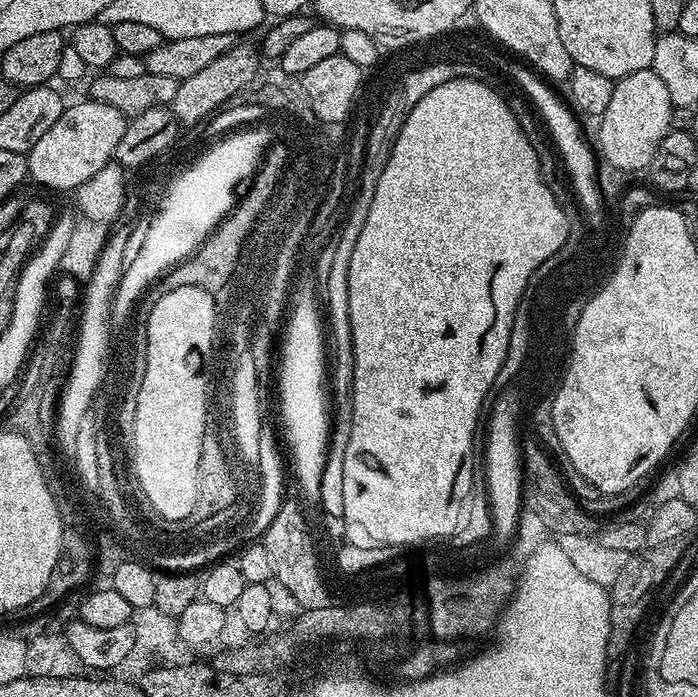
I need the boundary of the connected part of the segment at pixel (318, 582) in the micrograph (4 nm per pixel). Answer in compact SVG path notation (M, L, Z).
M291 498L279 501L277 516L263 529L262 543L266 554L270 554L272 575L275 583L280 583L294 599L300 603L301 609L322 610L330 604L326 580L318 577L313 564L312 551L304 533L304 524L301 523L300 512L294 506Z

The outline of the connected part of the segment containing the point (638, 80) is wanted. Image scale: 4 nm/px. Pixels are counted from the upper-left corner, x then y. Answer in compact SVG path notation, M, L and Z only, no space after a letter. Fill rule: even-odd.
M643 68L634 74L622 77L614 83L614 94L610 94L610 106L599 116L600 148L598 152L608 159L612 168L620 172L643 173L652 160L654 150L670 131L671 112L670 93L662 78L651 68Z

